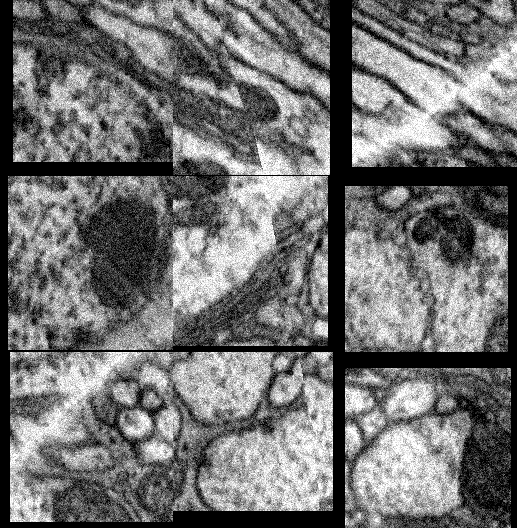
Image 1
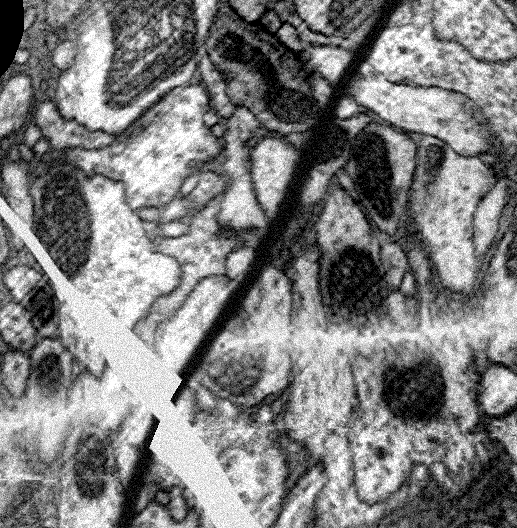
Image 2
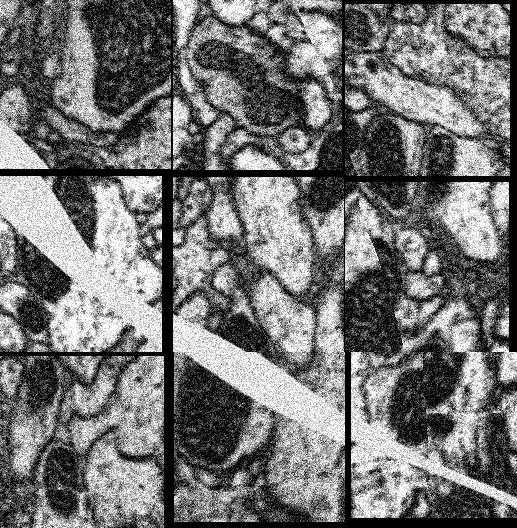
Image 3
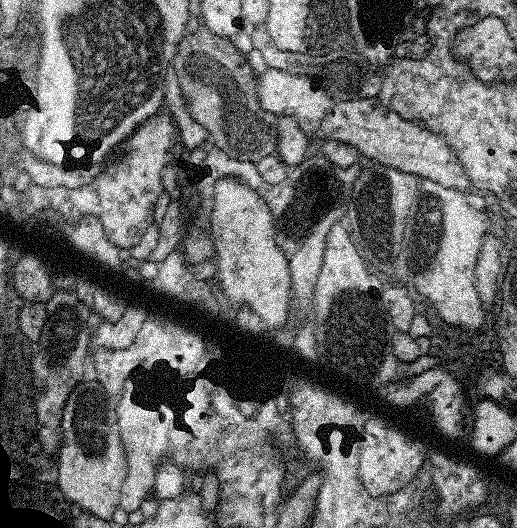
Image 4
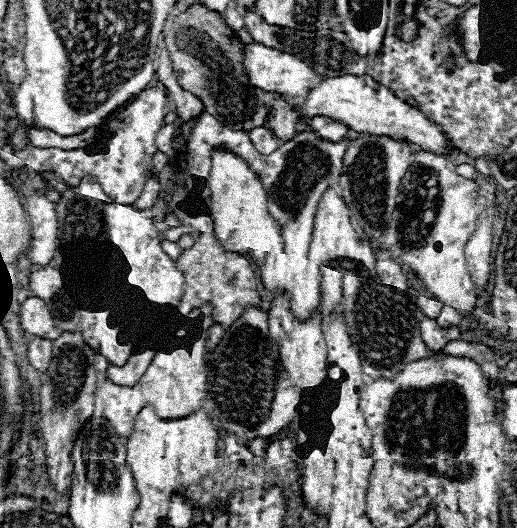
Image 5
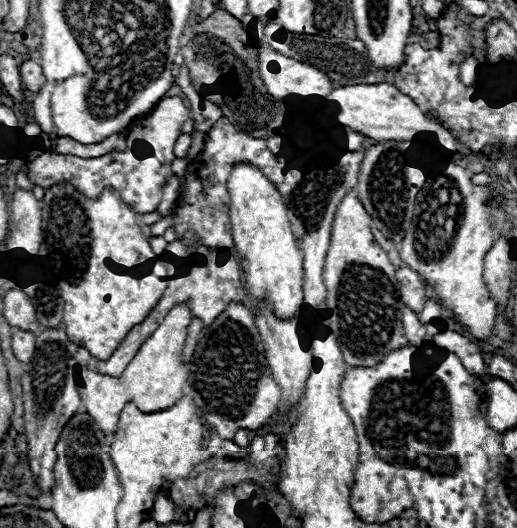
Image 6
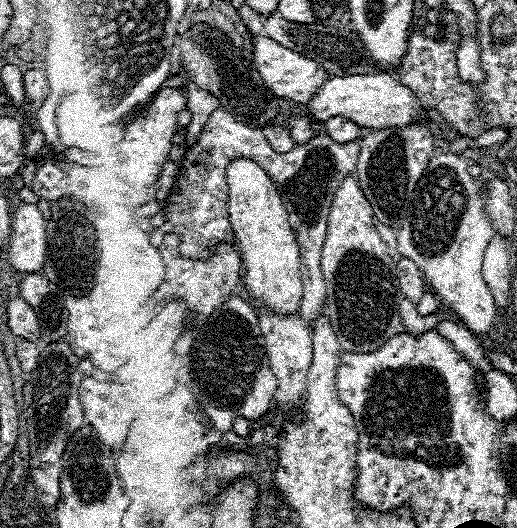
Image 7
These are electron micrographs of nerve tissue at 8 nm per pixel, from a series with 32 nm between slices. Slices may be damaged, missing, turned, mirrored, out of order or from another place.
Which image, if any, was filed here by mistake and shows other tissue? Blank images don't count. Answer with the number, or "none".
1

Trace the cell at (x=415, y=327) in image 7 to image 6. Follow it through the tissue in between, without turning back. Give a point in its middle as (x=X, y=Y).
(x=419, y=333)

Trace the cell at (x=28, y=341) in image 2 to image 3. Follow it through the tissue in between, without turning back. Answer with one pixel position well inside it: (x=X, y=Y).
(x=6, y=332)

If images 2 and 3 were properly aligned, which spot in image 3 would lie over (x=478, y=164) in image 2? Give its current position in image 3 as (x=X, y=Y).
(x=484, y=148)

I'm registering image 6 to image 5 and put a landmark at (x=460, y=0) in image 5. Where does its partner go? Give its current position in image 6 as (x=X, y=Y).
(x=478, y=8)

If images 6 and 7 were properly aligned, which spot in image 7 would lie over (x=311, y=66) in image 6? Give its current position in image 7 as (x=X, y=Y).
(x=309, y=56)

